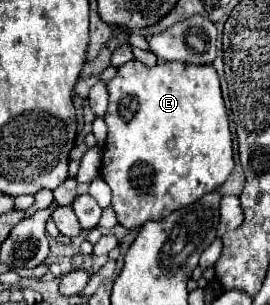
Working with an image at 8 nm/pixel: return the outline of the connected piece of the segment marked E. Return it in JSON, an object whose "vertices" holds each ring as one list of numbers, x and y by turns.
{"vertices":[[133,59,125,65,119,67,117,75,109,81,109,109,105,113,105,123,109,127,107,133,107,143,103,149,103,163,101,163,101,177,105,179,105,183,111,187,113,191,113,209,117,213,117,219,123,227,131,229,131,227,141,227,147,221,161,221,165,219,169,213,195,203,197,199,201,199,205,193,217,191,227,177,231,175,235,161,233,161,233,149,231,149,231,131,229,131,229,119,227,119,227,109,221,97,221,85,219,85,219,75,211,65,183,65,177,61,167,61,167,63,159,63,155,67,145,67,141,61]]}

